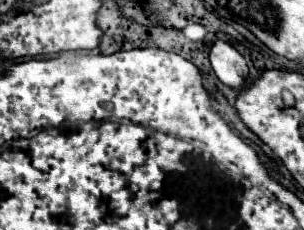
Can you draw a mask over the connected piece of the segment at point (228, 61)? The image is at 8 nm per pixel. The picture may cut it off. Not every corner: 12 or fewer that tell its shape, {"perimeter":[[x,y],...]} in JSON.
{"perimeter":[[217,40],[209,60],[217,78],[239,88],[249,74],[245,58]]}

